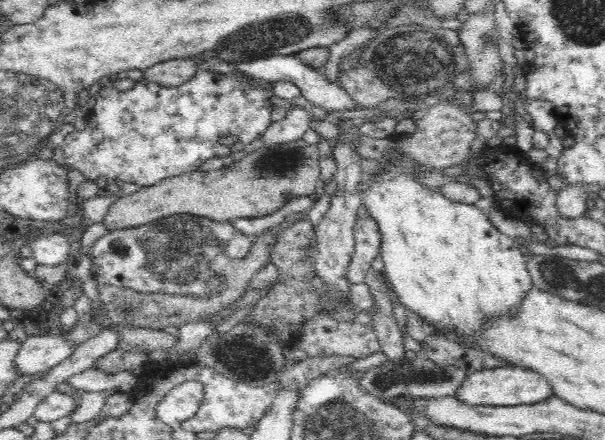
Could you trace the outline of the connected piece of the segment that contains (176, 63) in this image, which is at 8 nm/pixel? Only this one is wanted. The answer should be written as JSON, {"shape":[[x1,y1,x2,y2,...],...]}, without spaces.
{"shape":[[190,56,165,59,145,69,144,77,151,82,178,87,186,83,196,72,196,62]]}

